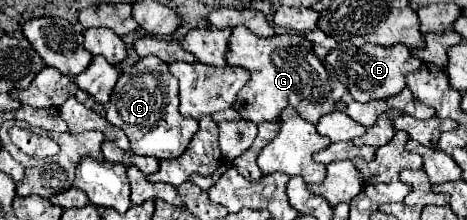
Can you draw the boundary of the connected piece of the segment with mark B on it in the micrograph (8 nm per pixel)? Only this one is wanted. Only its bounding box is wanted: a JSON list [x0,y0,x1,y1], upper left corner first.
[326,42,422,102]

